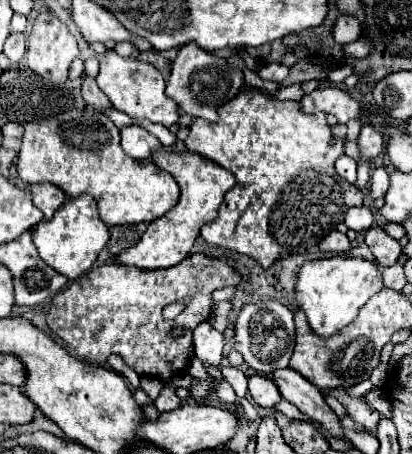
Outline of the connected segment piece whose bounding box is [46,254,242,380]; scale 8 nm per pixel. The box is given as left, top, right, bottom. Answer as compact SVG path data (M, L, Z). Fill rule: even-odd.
M190 254L176 266L142 270L126 264L102 264L74 280L62 290L48 312L50 330L82 360L104 364L110 354L124 358L140 376L170 380L188 368L192 358L192 330L212 316L212 292L230 284L240 284L240 272L218 258ZM190 298L182 314L174 320L162 318L162 308L170 302ZM172 326L186 326L186 336L172 340Z

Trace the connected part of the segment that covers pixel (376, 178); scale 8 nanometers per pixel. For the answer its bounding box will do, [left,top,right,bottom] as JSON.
[370,168,390,196]

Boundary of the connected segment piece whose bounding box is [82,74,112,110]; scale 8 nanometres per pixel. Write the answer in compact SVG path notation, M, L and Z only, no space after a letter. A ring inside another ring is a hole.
M86 74L82 78L82 96L84 96L86 104L94 106L96 110L104 110L104 108L110 108L112 106L110 100L104 96L104 92L98 88L96 80L90 78L90 76L86 76Z

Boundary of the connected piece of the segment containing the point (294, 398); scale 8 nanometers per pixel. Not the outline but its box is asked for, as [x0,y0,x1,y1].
[274,368,342,438]

